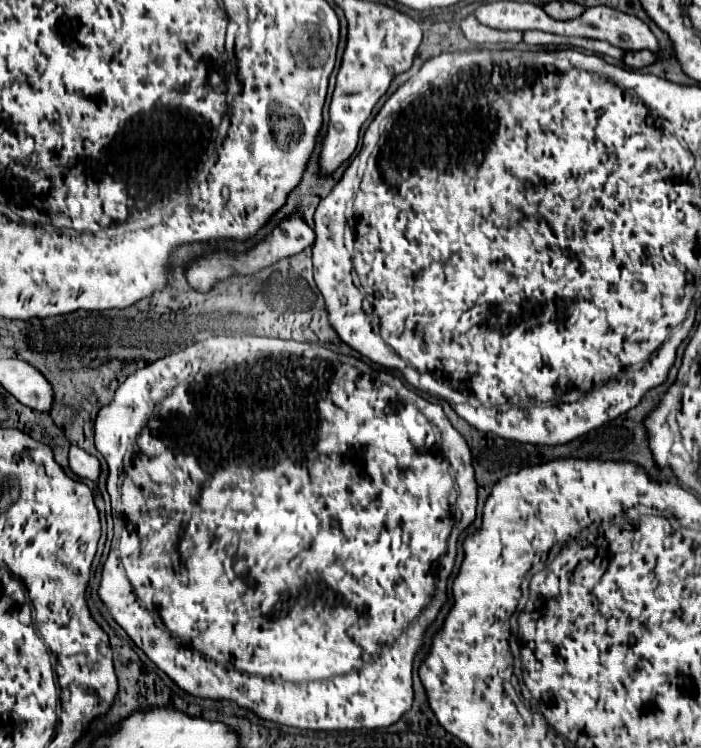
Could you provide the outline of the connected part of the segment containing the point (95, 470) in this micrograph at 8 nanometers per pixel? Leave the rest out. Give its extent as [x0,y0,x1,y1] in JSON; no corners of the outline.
[69,446,99,480]

